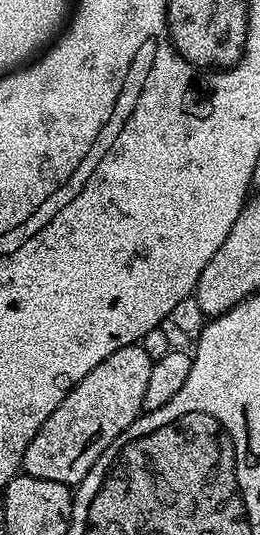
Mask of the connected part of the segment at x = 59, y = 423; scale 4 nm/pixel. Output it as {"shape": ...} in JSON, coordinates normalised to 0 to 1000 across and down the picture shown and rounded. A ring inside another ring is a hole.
{"shape":[[[527,643],[454,650],[377,688],[331,695],[254,748],[192,770],[192,785],[146,800],[131,822],[115,822],[92,847],[88,884],[146,890],[146,897],[223,897],[223,905],[304,908],[331,882],[362,875],[377,852],[538,779],[581,686],[577,665]]]}

